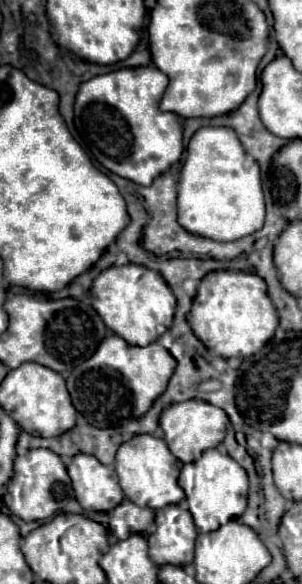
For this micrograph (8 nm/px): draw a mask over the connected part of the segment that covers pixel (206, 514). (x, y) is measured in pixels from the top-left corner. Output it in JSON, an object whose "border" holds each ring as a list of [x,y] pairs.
{"border":[[[209,449],[205,451],[205,455],[201,455],[201,459],[183,465],[179,475],[179,485],[185,491],[195,525],[203,533],[215,531],[217,527],[225,525],[229,519],[241,517],[241,513],[247,507],[249,481],[245,469],[235,459],[219,453],[217,449]]]}

